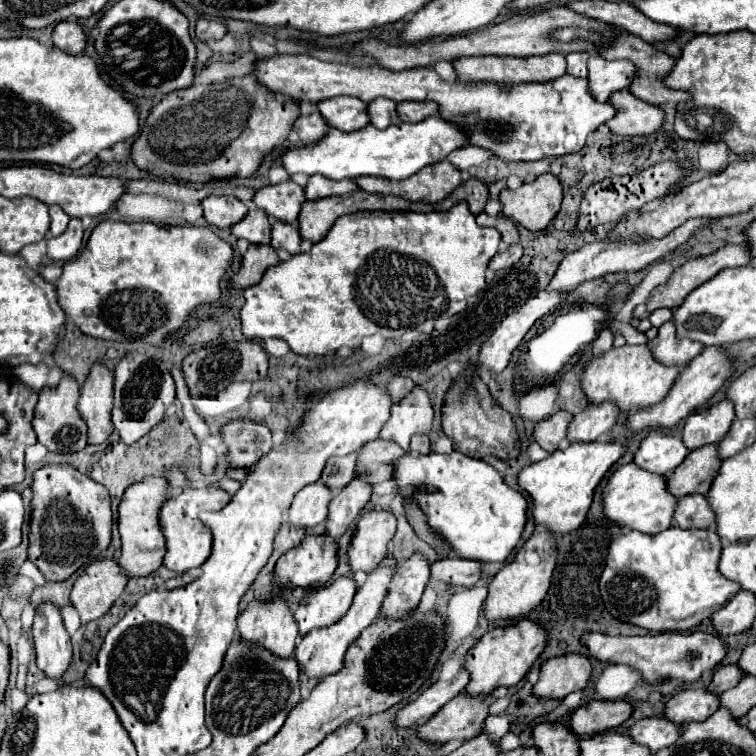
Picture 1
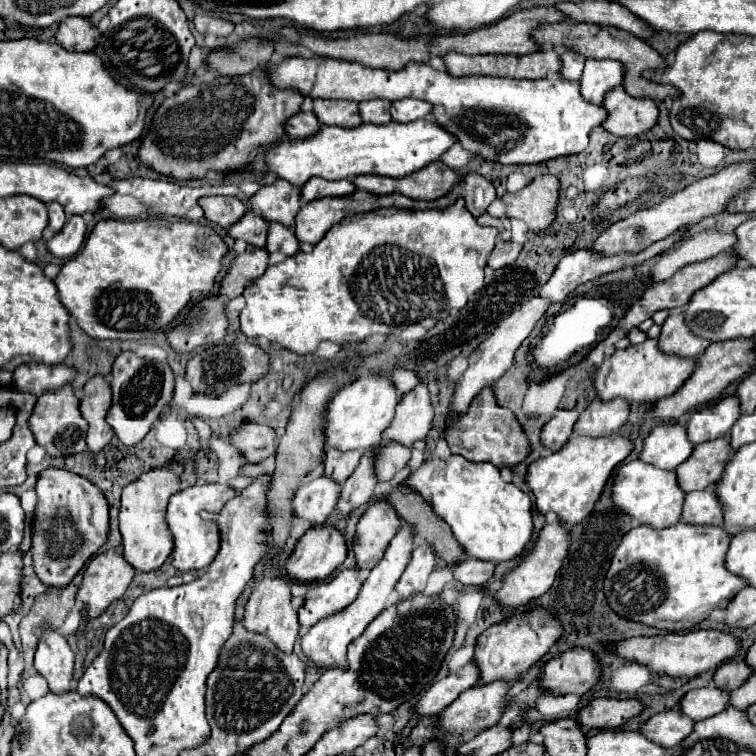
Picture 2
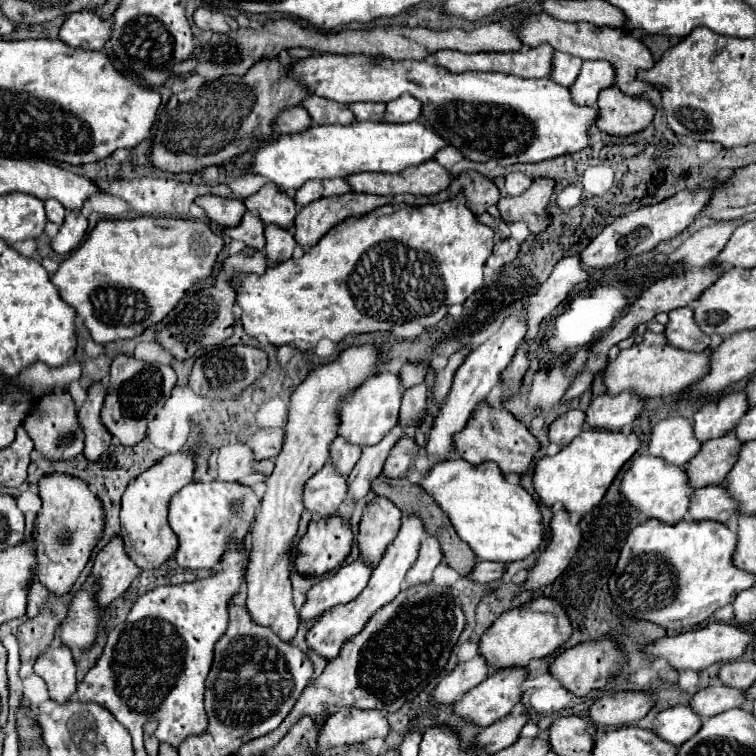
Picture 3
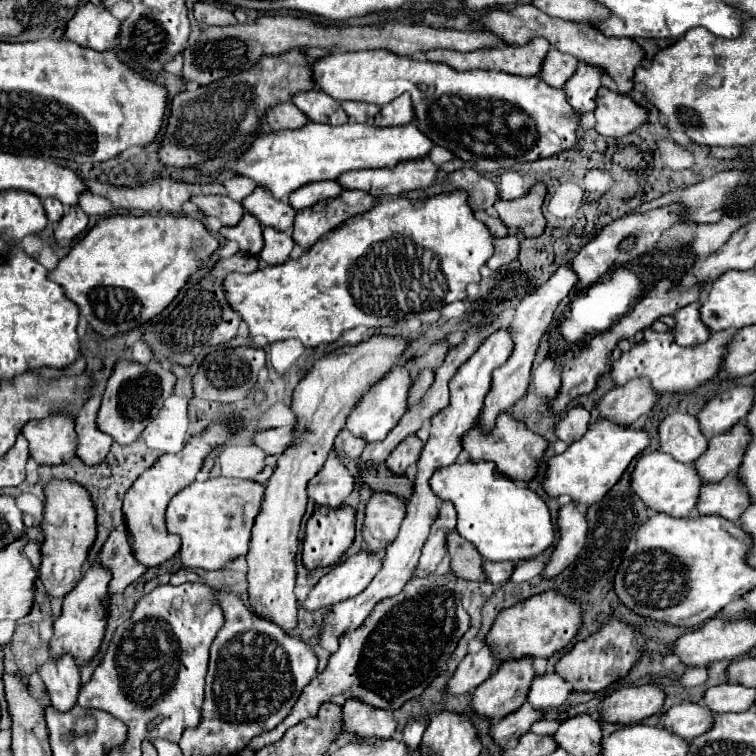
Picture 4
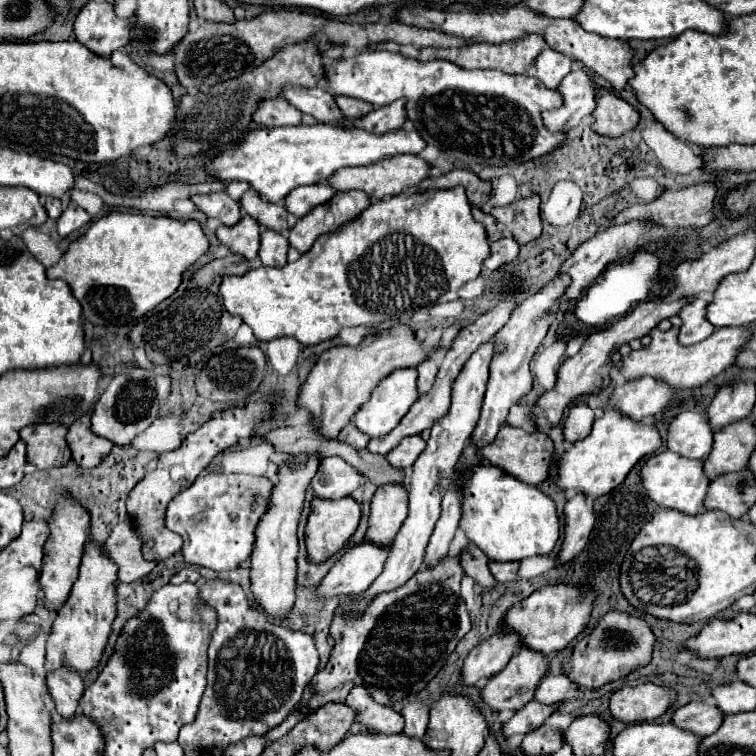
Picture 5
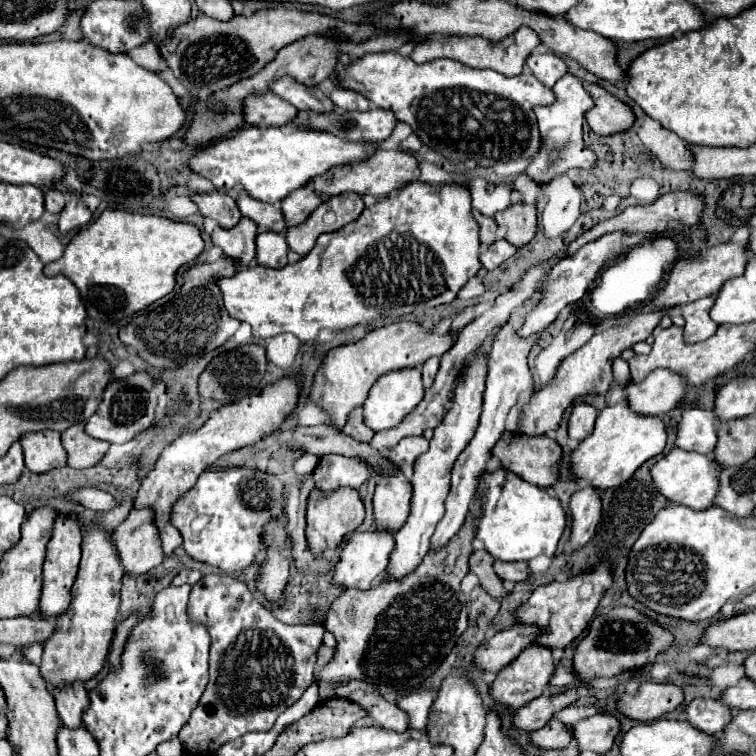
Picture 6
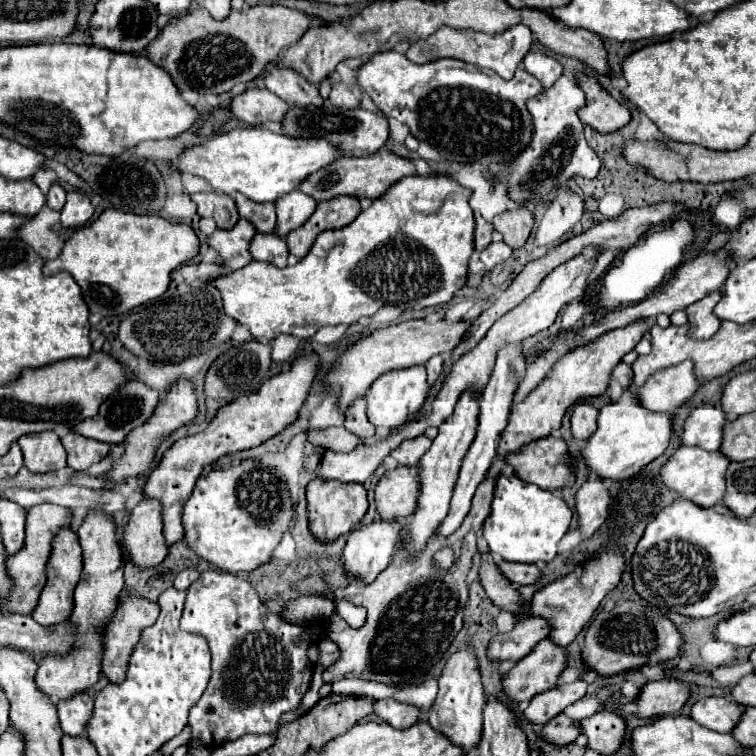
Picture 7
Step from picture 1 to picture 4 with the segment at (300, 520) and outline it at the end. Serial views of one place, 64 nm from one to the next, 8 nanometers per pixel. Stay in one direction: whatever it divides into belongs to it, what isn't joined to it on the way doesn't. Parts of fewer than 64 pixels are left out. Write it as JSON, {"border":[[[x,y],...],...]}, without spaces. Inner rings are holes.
{"border":[[[330,454],[328,460],[326,460],[326,464],[322,466],[322,470],[308,482],[308,498],[312,498],[314,504],[336,508],[354,490],[354,486],[356,486],[356,476],[340,462],[340,458],[336,454]]]}

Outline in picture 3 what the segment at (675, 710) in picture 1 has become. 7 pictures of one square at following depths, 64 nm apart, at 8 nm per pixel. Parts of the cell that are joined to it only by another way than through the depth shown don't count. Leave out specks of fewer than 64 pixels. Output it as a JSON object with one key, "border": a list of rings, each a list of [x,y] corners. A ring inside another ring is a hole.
{"border":[[[724,684],[708,686],[700,692],[696,692],[694,698],[690,700],[692,710],[700,712],[702,718],[716,716],[716,714],[720,714],[724,710],[732,710],[732,708],[744,708],[744,704],[746,704],[746,690],[730,688]]]}

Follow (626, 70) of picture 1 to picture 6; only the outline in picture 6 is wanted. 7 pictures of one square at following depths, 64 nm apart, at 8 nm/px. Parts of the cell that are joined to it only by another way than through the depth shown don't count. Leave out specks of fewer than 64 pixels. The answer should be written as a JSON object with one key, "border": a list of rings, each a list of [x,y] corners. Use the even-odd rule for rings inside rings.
{"border":[[[566,74],[562,76],[556,86],[552,88],[556,100],[548,106],[534,106],[534,114],[538,118],[540,126],[540,136],[542,144],[540,150],[530,158],[528,168],[524,174],[534,180],[538,186],[548,184],[550,180],[562,176],[570,168],[580,168],[580,170],[592,170],[596,166],[596,154],[584,144],[582,140],[582,124],[584,124],[584,112],[592,108],[592,98],[582,86],[582,80]]]}

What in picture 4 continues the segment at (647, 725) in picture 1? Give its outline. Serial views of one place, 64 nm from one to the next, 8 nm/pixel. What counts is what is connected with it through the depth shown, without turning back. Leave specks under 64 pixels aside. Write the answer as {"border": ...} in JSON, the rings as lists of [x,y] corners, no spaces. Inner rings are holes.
{"border":[[[678,704],[662,716],[662,724],[664,728],[676,732],[676,736],[694,740],[712,728],[714,714],[702,704]]]}

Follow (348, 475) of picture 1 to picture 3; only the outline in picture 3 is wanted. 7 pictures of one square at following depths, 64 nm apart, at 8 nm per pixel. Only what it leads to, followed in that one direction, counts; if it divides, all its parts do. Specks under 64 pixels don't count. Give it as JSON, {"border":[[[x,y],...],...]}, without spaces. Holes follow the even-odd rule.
{"border":[[[338,436],[334,442],[332,442],[332,448],[330,448],[330,458],[332,458],[332,464],[336,464],[336,468],[340,472],[344,472],[344,476],[348,476],[348,472],[356,466],[356,460],[360,458],[362,454],[362,448],[356,446],[356,444],[350,444],[346,438]]]}

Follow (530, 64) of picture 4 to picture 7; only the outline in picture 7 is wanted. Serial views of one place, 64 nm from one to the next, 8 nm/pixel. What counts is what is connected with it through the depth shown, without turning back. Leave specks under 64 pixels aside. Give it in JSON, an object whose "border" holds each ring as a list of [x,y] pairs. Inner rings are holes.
{"border":[[[522,24],[510,26],[508,30],[504,30],[496,36],[488,36],[484,32],[474,32],[474,30],[454,30],[454,28],[442,26],[428,38],[410,42],[406,56],[408,56],[408,60],[418,62],[418,64],[424,64],[428,60],[438,60],[438,58],[458,58],[468,64],[476,64],[480,68],[490,68],[498,76],[508,80],[520,66],[522,58],[528,54],[530,46],[532,46],[532,32]]]}

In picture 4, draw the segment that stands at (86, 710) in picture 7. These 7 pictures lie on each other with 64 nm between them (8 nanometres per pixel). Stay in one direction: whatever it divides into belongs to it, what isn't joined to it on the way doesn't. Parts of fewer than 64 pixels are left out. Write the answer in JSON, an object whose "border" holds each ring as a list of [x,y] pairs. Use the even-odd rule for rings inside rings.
{"border":[[[62,656],[58,664],[52,664],[48,660],[40,668],[40,678],[46,684],[52,706],[58,712],[68,712],[70,708],[74,708],[80,692],[80,672],[76,664],[72,664],[70,656]]]}

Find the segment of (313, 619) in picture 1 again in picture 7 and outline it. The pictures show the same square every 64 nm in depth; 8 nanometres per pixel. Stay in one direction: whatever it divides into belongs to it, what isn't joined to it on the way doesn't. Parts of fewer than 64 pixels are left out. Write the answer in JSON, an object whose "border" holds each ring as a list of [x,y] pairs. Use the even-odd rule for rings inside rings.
{"border":[[[376,518],[366,526],[354,528],[348,536],[342,560],[350,576],[360,576],[368,584],[390,564],[398,546],[400,520]]]}

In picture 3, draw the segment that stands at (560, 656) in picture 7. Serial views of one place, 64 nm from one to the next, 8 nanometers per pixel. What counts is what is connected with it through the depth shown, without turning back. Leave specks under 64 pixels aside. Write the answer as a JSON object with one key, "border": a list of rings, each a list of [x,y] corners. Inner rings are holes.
{"border":[[[502,668],[494,674],[490,674],[484,682],[480,682],[480,686],[472,688],[470,692],[466,692],[456,704],[454,710],[460,718],[470,720],[482,728],[494,724],[496,720],[508,716],[512,712],[512,708],[520,702],[522,698],[522,682],[526,680],[528,670],[526,668]]]}

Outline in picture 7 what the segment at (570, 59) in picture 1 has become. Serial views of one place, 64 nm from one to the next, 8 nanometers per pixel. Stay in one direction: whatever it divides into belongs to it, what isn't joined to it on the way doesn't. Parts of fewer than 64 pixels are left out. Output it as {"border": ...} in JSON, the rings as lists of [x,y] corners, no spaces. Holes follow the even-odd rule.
{"border":[[[528,52],[522,64],[534,78],[540,80],[544,90],[548,90],[562,74],[562,66],[552,56],[546,56],[544,52]]]}

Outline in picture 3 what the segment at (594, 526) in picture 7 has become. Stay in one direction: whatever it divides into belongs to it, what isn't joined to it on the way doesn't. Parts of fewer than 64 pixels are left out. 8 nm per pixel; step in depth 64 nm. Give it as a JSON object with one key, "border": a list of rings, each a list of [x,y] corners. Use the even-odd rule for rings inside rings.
{"border":[[[568,510],[554,512],[552,518],[552,540],[548,542],[546,552],[540,554],[536,566],[532,568],[530,576],[524,580],[526,590],[542,588],[550,582],[554,582],[572,562],[576,550],[580,548],[582,530],[578,526],[580,518],[570,514]]]}

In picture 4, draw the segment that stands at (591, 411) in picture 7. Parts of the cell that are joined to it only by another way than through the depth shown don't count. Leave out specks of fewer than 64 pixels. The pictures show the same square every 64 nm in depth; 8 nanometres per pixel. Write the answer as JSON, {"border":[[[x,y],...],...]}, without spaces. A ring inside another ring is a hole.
{"border":[[[576,406],[576,408],[568,410],[568,414],[558,422],[556,436],[560,440],[564,440],[566,444],[572,444],[586,434],[588,424],[590,424],[590,412],[582,406]]]}

